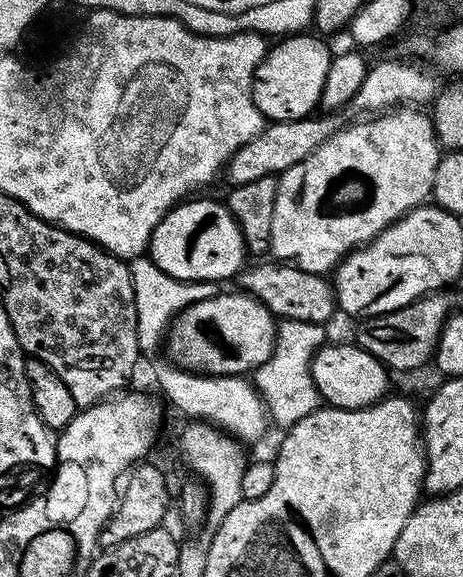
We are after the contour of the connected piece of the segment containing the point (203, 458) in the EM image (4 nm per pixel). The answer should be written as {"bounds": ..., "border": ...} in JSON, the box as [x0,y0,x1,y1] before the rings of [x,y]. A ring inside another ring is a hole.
{"bounds":[180,420,248,530],"border":[[[192,420],[186,425],[188,426],[180,436],[180,448],[189,468],[202,478],[208,488],[210,496],[206,498],[204,521],[206,520],[208,528],[213,530],[230,514],[231,508],[243,501],[242,475],[248,463],[248,456],[245,456],[245,447],[237,439],[209,423]]]}

